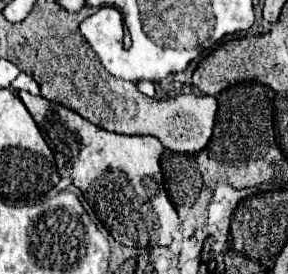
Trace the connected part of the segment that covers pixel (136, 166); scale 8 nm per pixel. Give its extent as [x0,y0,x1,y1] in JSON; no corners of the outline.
[19,91,179,247]

